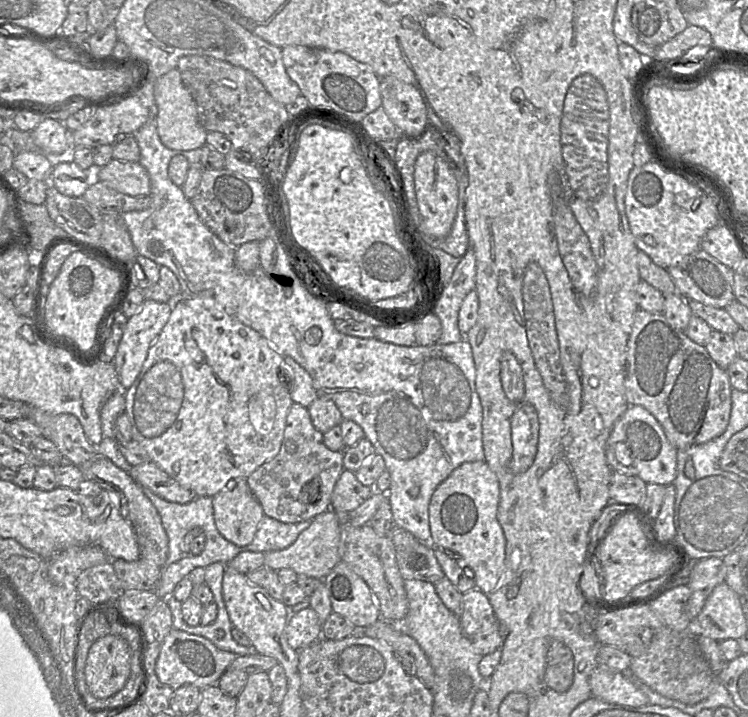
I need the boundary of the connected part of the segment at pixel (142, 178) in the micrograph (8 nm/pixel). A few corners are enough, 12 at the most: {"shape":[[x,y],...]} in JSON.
{"shape":[[112,159],[97,179],[127,195],[150,196],[139,162]]}

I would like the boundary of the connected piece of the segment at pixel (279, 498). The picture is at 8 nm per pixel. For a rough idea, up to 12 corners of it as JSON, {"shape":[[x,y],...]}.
{"shape":[[293,403],[280,451],[249,475],[264,515],[312,521],[344,469]]}

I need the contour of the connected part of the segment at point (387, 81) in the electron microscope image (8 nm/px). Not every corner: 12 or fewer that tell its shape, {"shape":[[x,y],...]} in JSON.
{"shape":[[380,78],[381,107],[414,137],[428,122],[419,91]]}

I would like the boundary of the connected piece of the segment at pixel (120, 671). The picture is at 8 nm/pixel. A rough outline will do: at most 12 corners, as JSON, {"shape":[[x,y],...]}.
{"shape":[[117,635],[88,652],[87,693],[102,700],[130,674],[131,648]]}

